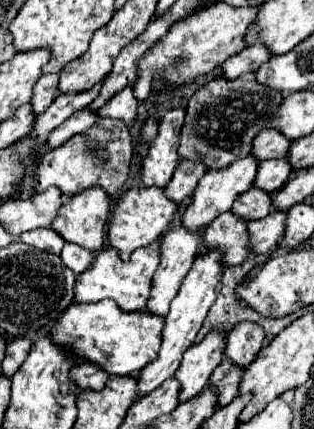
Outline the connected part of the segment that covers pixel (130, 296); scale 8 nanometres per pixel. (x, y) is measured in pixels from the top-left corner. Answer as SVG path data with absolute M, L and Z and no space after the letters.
M146 246L132 252L130 260L120 260L114 248L104 248L96 254L94 264L76 276L78 284L74 288L76 302L98 302L104 298L112 298L124 312L138 312L146 306L150 294L152 274L158 268L158 248Z

